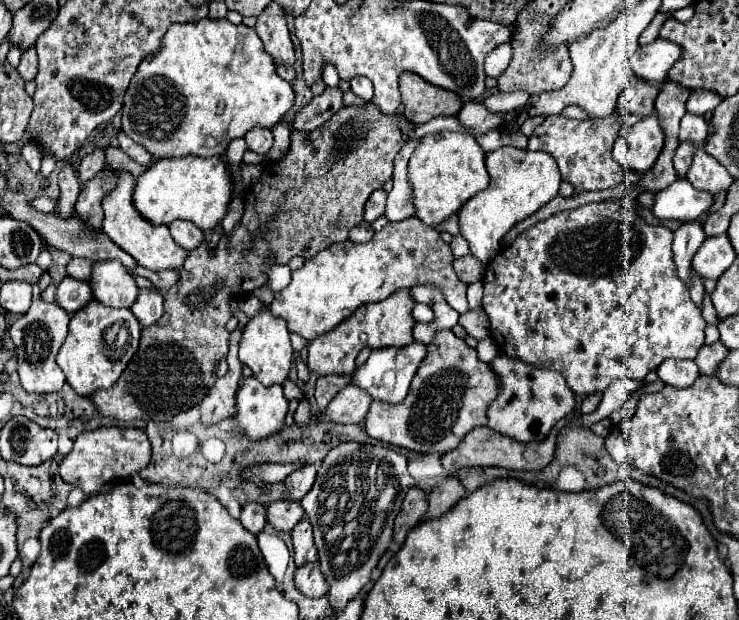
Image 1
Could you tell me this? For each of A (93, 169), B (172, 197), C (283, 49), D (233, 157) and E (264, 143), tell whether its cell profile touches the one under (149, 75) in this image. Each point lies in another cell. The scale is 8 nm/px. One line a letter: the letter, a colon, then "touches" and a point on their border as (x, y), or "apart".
A: apart
B: touches (191, 154)
C: touches (271, 56)
D: touches (232, 141)
E: touches (256, 128)

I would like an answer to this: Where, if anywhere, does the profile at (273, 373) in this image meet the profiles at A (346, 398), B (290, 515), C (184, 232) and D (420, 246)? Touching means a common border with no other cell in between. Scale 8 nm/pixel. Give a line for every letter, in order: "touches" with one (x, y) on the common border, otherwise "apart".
A: apart
B: apart
C: apart
D: touches (280, 317)

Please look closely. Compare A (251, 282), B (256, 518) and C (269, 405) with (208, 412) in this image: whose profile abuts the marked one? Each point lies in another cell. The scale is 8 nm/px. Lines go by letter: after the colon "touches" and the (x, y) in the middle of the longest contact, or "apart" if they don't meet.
A: touches (208, 391)
B: apart
C: touches (233, 398)

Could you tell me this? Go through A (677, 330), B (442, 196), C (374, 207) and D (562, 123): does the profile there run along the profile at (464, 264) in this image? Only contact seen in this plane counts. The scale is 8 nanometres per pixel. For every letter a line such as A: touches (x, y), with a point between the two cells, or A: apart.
A: touches (484, 272)
B: apart
C: apart
D: apart

